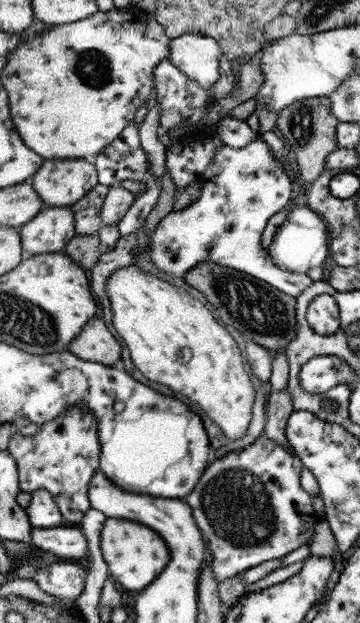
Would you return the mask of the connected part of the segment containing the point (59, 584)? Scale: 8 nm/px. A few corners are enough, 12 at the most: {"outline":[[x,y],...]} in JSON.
{"outline":[[53,562],[32,580],[56,600],[76,600],[84,590],[86,570]]}

